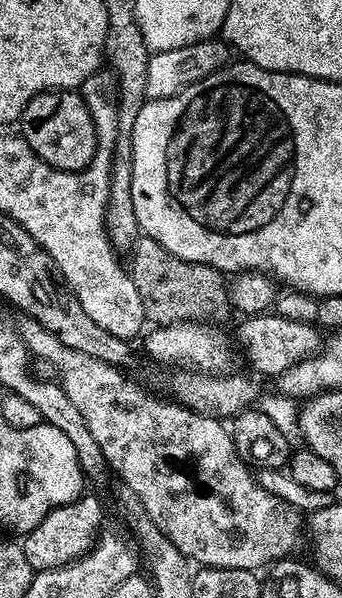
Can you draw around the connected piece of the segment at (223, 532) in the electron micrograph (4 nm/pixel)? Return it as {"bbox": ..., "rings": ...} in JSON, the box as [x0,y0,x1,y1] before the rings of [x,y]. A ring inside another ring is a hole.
{"bbox":[16,316,304,571],"rings":[[[22,316],[17,319],[16,325],[22,332],[24,344],[30,349],[31,355],[35,359],[48,362],[55,368],[57,377],[60,379],[60,385],[64,392],[68,392],[68,400],[72,400],[72,405],[84,416],[88,423],[88,432],[92,432],[92,437],[96,439],[96,444],[100,444],[100,452],[106,457],[109,469],[115,470],[123,484],[127,486],[126,490],[140,500],[148,516],[156,522],[160,532],[164,534],[180,550],[183,556],[191,563],[199,562],[197,565],[202,568],[224,568],[225,570],[253,570],[261,571],[279,560],[293,555],[294,549],[298,546],[302,534],[304,538],[304,518],[299,511],[293,506],[285,505],[276,496],[269,494],[263,486],[259,486],[251,467],[242,461],[242,457],[236,452],[234,440],[229,429],[226,430],[221,421],[212,418],[208,414],[197,414],[194,410],[189,410],[187,406],[182,406],[178,402],[171,400],[169,397],[161,396],[157,398],[154,394],[149,394],[144,387],[138,382],[133,382],[129,378],[129,373],[123,372],[119,367],[106,363],[104,360],[98,360],[95,356],[88,356],[87,353],[78,352],[75,348],[68,348],[61,343],[61,340],[48,329],[44,328],[34,318]]]}

